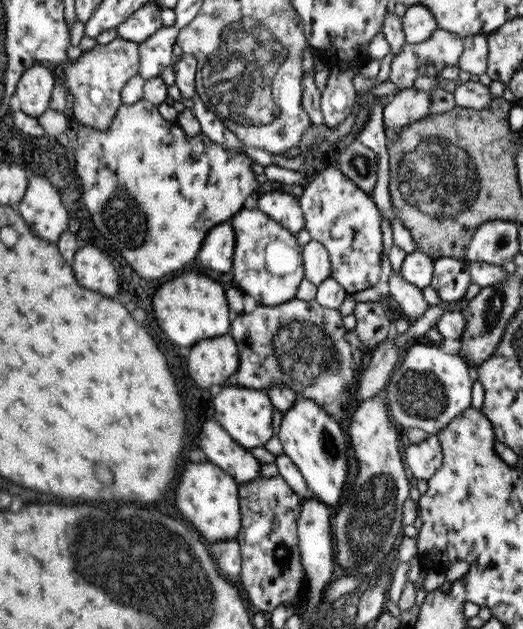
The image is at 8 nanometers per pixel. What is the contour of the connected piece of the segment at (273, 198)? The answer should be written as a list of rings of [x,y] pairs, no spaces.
[[[269,191],[257,198],[257,207],[261,213],[280,223],[288,232],[296,235],[303,229],[304,217],[297,198],[282,191]]]

